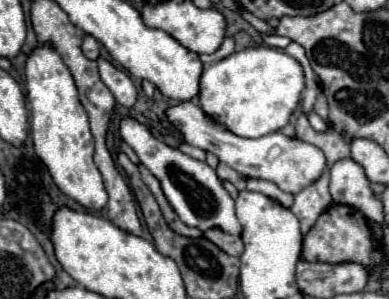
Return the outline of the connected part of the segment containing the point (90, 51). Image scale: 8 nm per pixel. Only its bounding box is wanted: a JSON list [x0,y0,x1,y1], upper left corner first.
[82,35,100,59]

